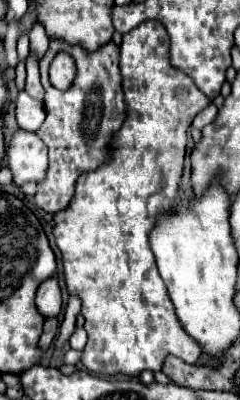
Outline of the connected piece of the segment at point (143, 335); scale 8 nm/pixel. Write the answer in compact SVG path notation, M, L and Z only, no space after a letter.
M145 21L123 35L119 69L129 111L123 127L115 133L111 161L77 179L77 191L69 209L53 215L53 237L63 255L65 289L69 295L81 299L81 313L85 317L89 341L83 349L81 363L97 377L123 375L139 379L145 369L161 369L167 355L175 355L185 363L197 363L201 355L201 349L197 349L199 345L193 343L177 323L173 303L169 301L155 265L155 255L149 247L149 233L161 215L169 215L177 199L177 189L183 175L187 129L195 115L211 101L185 73L171 67L169 37L165 27L157 21Z

